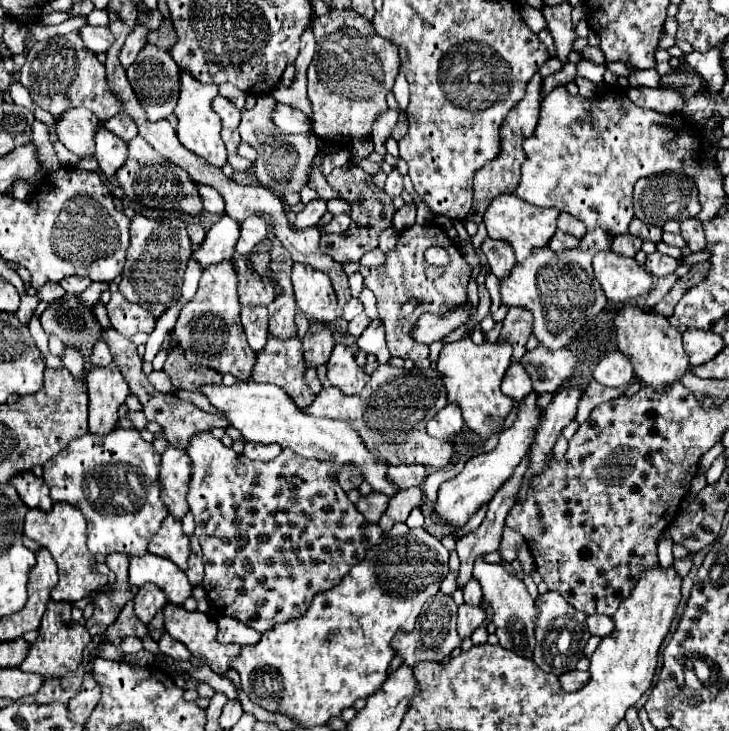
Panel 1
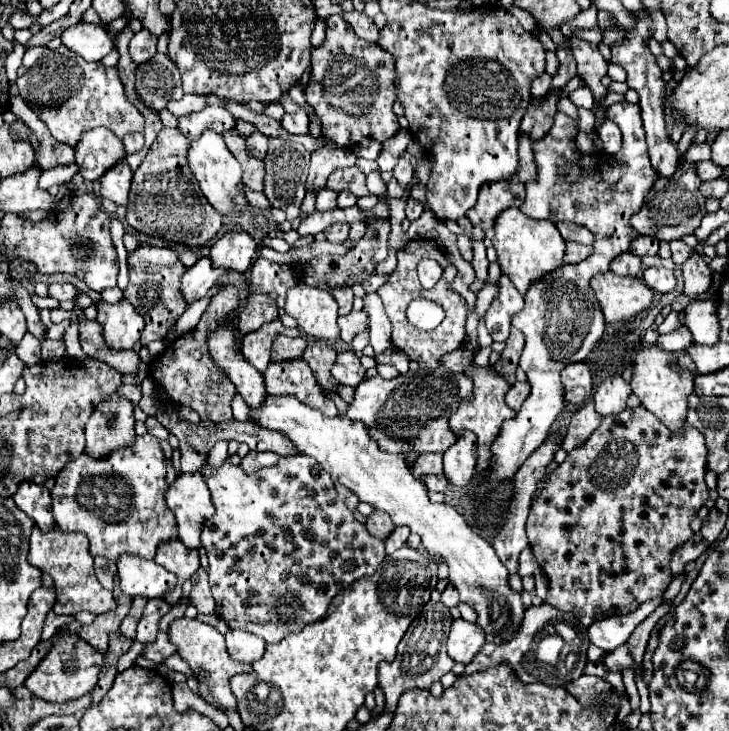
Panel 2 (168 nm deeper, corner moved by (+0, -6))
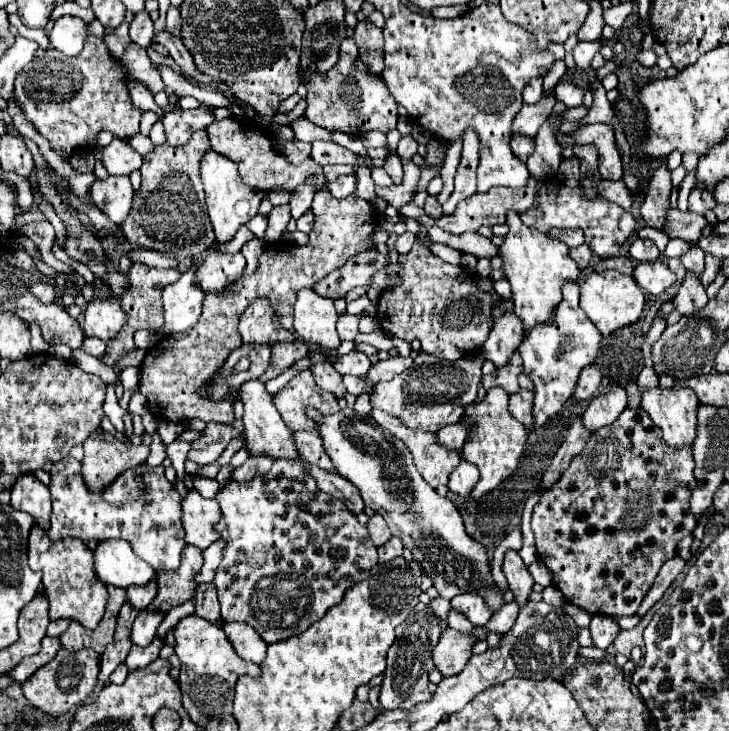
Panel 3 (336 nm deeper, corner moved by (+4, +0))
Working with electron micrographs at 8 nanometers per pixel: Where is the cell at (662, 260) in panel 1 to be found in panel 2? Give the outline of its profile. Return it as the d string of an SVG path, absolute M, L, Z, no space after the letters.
M648 267L642 273L642 279L650 289L654 289L660 295L664 295L664 293L668 293L668 291L672 291L676 287L674 271L672 269L664 269L664 267Z

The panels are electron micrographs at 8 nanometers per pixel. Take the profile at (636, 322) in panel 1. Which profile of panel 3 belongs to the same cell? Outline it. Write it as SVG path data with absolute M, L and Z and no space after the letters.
M652 387L642 391L640 407L662 429L664 441L674 447L694 443L698 397L686 389Z

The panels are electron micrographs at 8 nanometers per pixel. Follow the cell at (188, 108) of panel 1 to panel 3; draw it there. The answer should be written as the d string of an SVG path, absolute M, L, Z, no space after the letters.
M208 147L202 155L200 175L202 175L202 183L204 183L204 191L206 191L206 207L208 207L208 215L212 219L216 241L226 243L226 241L234 239L238 227L242 227L248 219L258 215L258 205L260 205L262 193L244 185L238 175L238 165L234 161L230 161L228 157L220 155L218 151L214 151L212 147Z

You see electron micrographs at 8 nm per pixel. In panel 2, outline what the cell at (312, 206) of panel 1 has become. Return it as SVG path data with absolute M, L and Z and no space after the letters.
M322 189L322 191L318 191L318 195L316 195L316 209L318 209L318 211L334 209L334 207L336 207L336 197L338 197L338 193L332 191L332 189Z

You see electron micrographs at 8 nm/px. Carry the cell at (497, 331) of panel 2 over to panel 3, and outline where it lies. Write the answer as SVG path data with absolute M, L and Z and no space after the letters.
M506 311L504 315L492 321L490 335L482 345L482 355L490 359L494 365L504 365L510 359L510 355L518 349L522 337L522 319L518 319L514 311Z

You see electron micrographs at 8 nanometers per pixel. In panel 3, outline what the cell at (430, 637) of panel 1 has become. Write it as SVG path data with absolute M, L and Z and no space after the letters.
M418 603L414 611L406 617L402 625L396 627L396 641L388 649L388 667L384 671L384 679L380 685L380 707L390 709L408 709L416 703L428 701L432 693L428 691L428 673L436 669L432 661L432 649L436 647L440 639L440 619L430 613L430 607L424 603Z

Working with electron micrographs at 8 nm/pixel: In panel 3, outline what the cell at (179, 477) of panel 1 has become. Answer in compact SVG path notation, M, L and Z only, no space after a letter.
M196 489L186 491L182 497L182 525L186 531L186 543L208 549L214 541L218 541L218 533L214 531L214 523L220 519L220 507L216 499L202 497Z

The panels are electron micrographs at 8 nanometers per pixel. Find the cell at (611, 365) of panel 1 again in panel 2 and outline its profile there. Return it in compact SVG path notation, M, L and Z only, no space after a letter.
M620 375L606 379L594 393L596 413L602 419L622 413L622 409L626 409L626 401L630 395L632 395L632 389Z

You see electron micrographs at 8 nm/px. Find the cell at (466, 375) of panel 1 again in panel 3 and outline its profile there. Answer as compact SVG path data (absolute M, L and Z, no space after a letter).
M500 387L488 389L486 397L480 403L472 403L464 407L464 427L468 431L466 443L462 447L462 457L480 469L480 479L476 487L472 489L474 499L480 499L488 491L496 489L518 465L518 459L524 449L524 441L528 437L528 431L514 415L508 411L508 393Z

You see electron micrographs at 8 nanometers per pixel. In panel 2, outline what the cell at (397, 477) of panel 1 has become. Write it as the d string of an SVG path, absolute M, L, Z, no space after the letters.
M422 453L412 473L416 479L422 479L422 475L428 475L428 473L442 473L442 455L440 453Z

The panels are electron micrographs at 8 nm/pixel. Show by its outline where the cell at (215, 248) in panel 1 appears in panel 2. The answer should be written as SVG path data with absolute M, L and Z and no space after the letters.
M202 257L196 261L196 265L192 265L190 269L186 269L186 273L180 279L180 293L182 299L190 305L194 301L198 301L200 297L204 297L208 293L208 289L218 283L218 279L224 275L222 269L214 269L208 257Z

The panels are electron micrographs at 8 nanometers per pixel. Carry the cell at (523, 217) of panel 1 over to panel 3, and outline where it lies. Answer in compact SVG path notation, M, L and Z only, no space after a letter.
M510 211L506 217L508 233L504 235L504 243L498 247L502 257L504 277L512 287L512 303L516 315L522 319L524 329L534 327L534 323L548 321L554 307L562 299L562 283L578 281L580 269L568 255L568 245L552 239L548 233L538 231L536 227L528 227L520 221L518 213Z

